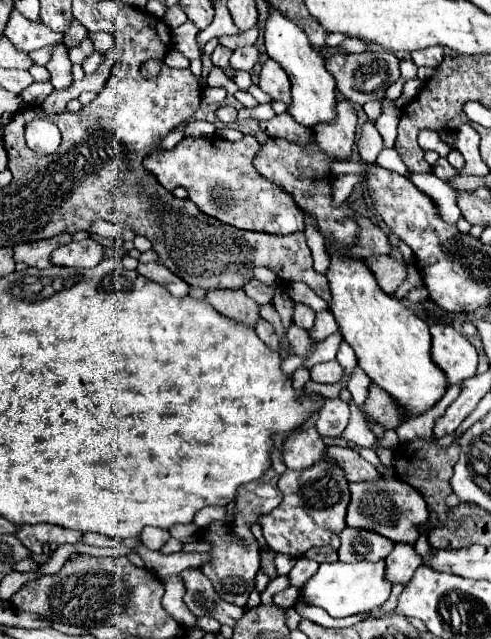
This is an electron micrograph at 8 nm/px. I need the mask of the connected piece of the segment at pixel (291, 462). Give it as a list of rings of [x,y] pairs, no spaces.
[[[315,427],[289,435],[283,443],[283,463],[287,469],[293,471],[303,471],[321,461],[321,455],[325,451],[325,445],[321,441],[321,435],[317,433]]]

